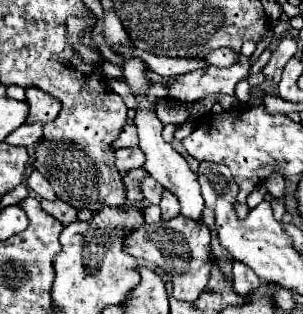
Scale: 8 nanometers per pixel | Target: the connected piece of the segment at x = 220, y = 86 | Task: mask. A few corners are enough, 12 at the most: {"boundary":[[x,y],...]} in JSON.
{"boundary":[[250,58],[230,68],[210,66],[164,78],[168,98],[188,104],[210,94],[234,94],[248,76]]}

